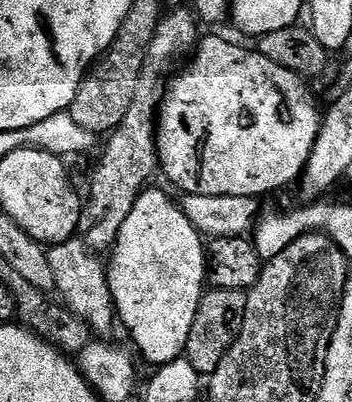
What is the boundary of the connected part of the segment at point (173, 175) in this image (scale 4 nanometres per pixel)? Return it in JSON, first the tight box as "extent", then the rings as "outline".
{"extent":[156,36,320,199],"outline":[[[203,36],[186,67],[187,69],[182,74],[179,72],[167,84],[162,94],[162,104],[158,107],[156,136],[158,138],[158,163],[161,176],[166,176],[176,188],[182,189],[183,194],[236,195],[237,197],[253,197],[255,199],[262,199],[265,193],[274,193],[277,189],[292,184],[293,181],[295,184],[301,178],[302,172],[306,170],[308,159],[312,155],[312,147],[318,138],[320,124],[320,109],[318,113],[318,105],[314,102],[309,87],[306,86],[309,85],[307,78],[302,77],[299,73],[288,71],[288,67],[280,67],[280,63],[272,63],[272,59],[264,59],[264,55],[260,55],[253,48],[245,49],[242,45],[233,45],[232,42],[225,41],[222,37]]]}

